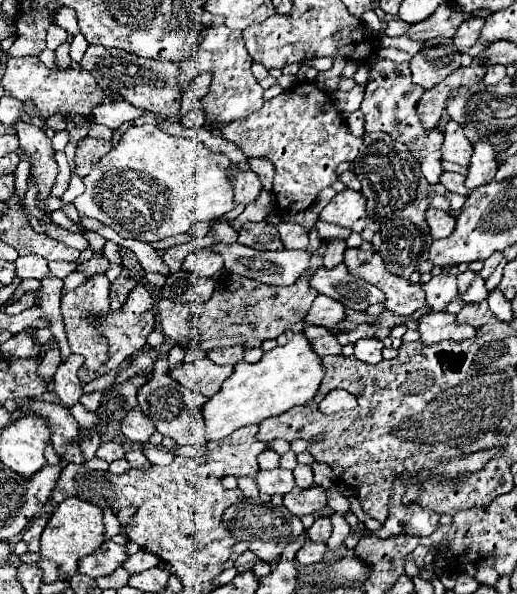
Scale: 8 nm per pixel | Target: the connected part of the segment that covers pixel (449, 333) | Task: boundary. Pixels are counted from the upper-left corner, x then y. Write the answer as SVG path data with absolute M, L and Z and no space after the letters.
M427 312L417 320L417 332L421 344L429 346L441 340L465 340L475 336L475 328L457 324L455 314L449 312Z

